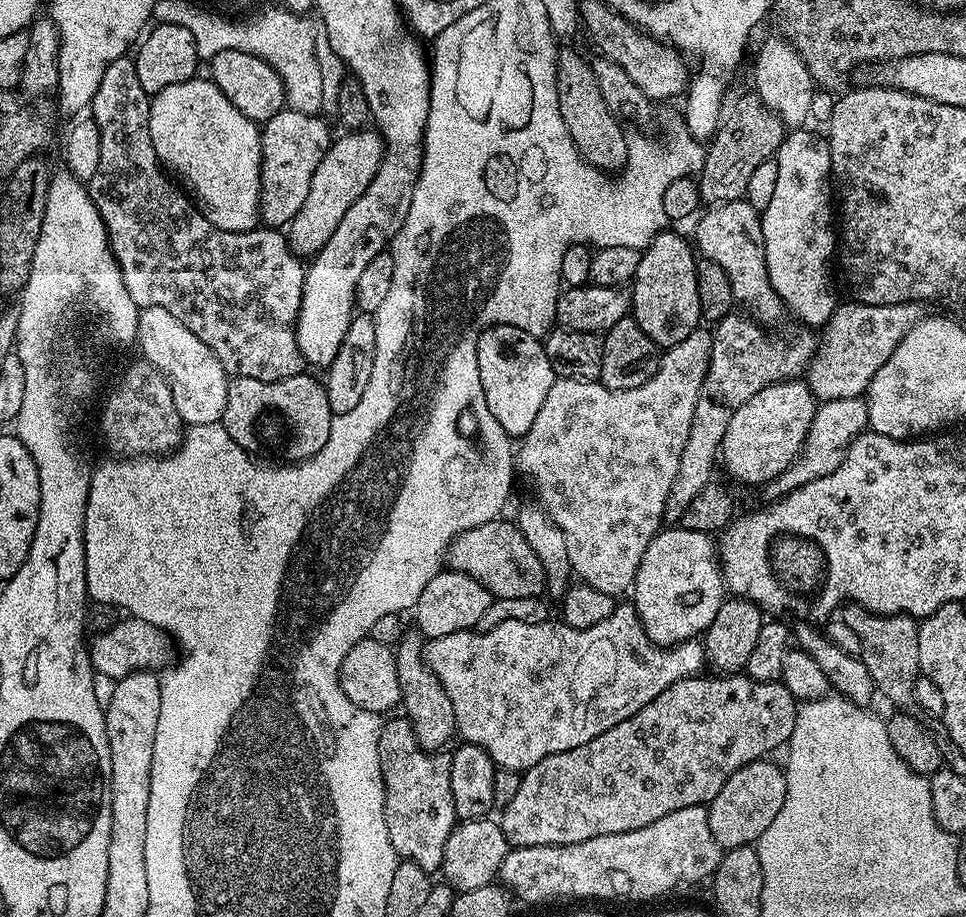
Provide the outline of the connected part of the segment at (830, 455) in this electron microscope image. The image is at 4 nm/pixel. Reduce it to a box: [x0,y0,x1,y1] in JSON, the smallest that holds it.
[762,398,868,501]

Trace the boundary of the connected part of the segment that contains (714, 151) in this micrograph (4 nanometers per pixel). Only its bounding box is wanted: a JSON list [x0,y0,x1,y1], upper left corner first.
[698,90,786,206]

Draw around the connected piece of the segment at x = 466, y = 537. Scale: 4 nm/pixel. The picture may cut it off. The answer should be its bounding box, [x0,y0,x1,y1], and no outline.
[447,519,546,600]

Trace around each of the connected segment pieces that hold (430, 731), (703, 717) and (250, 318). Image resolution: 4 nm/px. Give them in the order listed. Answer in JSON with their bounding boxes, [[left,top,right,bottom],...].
[[395,630,457,752],[498,674,798,848],[86,55,306,382]]

